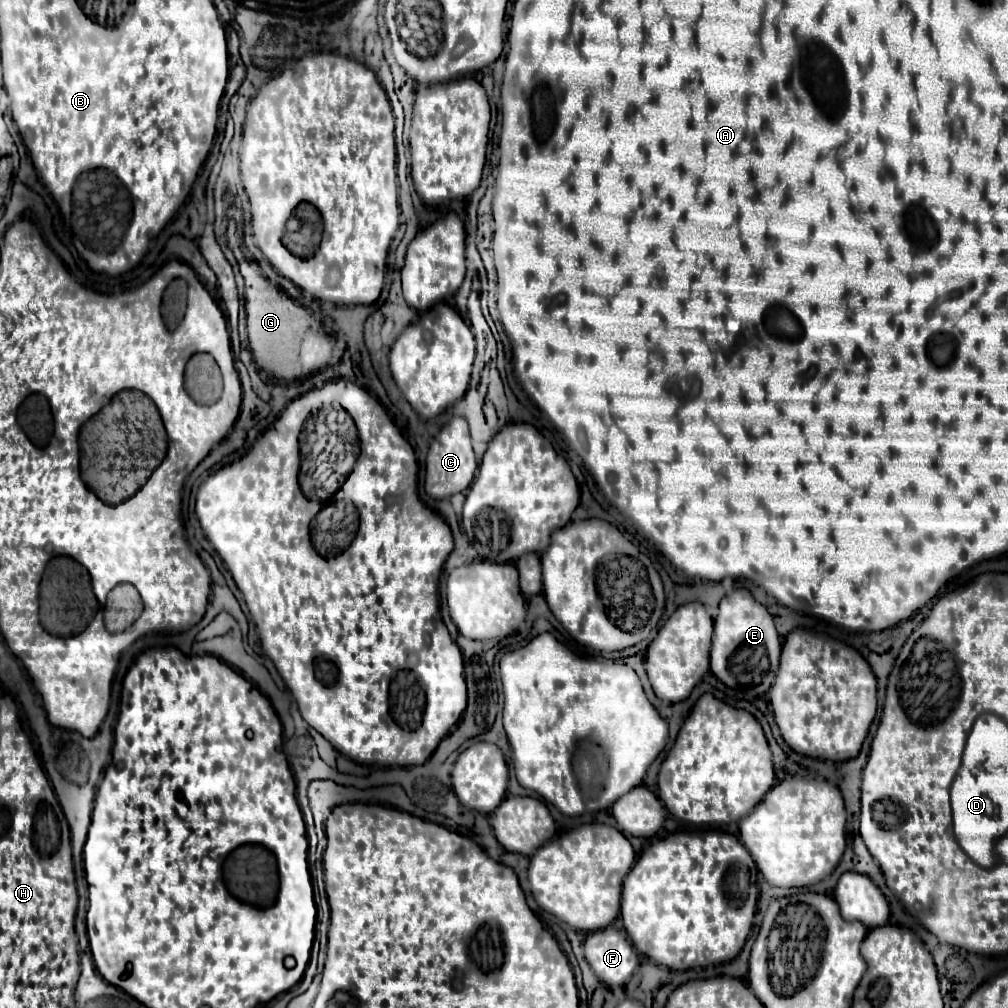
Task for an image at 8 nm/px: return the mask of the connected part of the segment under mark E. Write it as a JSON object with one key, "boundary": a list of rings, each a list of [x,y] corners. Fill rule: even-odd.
{"boundary":[[[747,588],[733,590],[729,596],[725,596],[715,618],[711,672],[729,688],[763,686],[763,690],[769,690],[779,666],[779,654],[781,640],[767,608],[759,604]]]}

